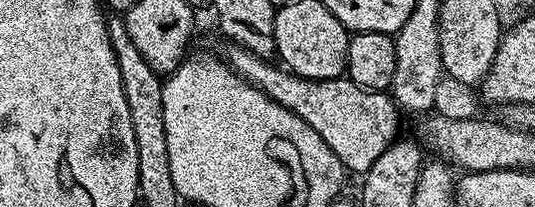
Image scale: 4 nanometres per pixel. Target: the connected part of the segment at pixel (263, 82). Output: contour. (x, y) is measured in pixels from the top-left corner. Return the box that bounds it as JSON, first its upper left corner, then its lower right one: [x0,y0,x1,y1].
[225,45,401,173]

